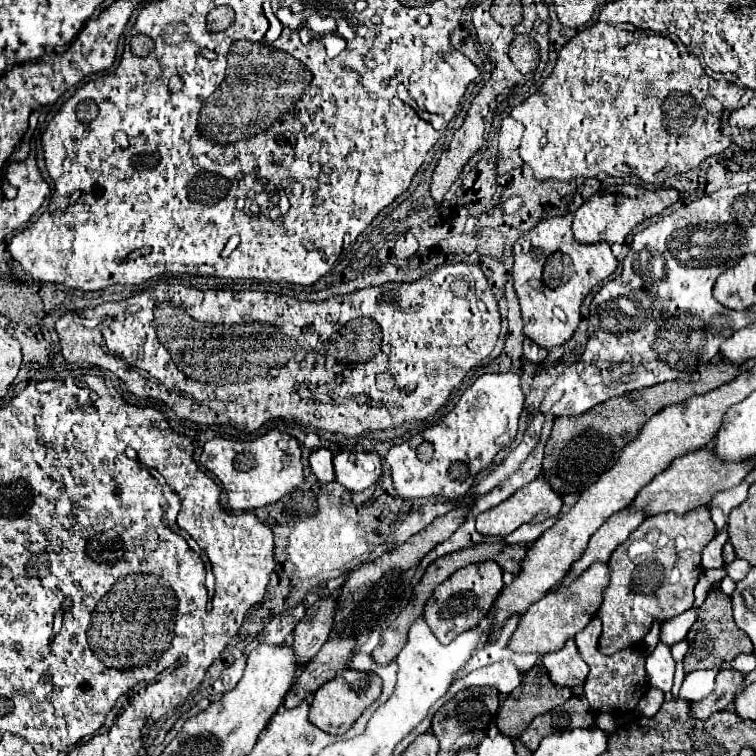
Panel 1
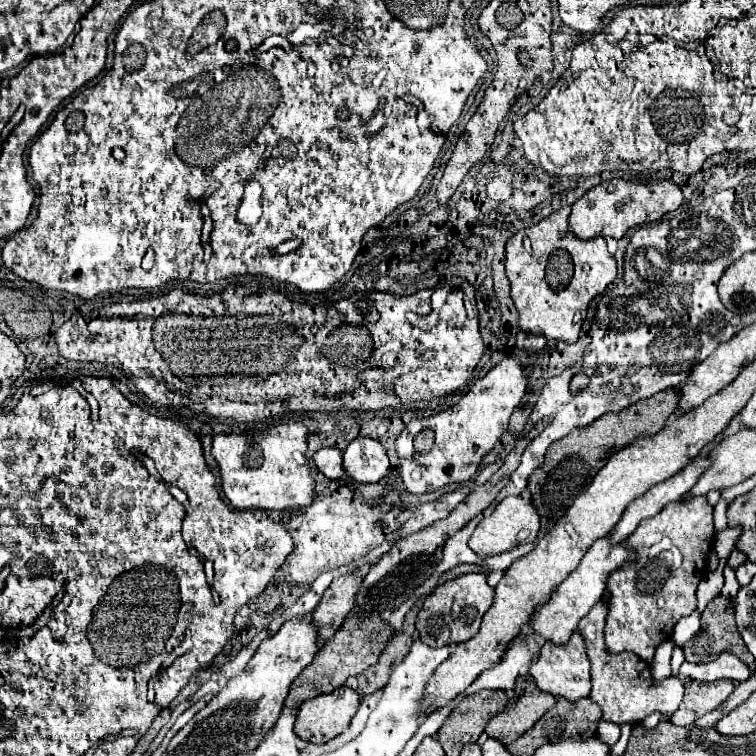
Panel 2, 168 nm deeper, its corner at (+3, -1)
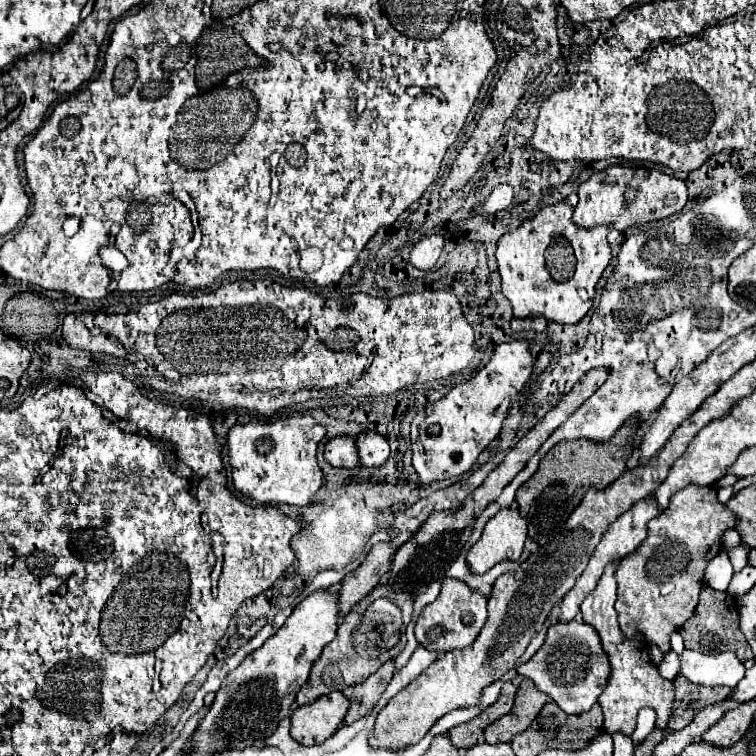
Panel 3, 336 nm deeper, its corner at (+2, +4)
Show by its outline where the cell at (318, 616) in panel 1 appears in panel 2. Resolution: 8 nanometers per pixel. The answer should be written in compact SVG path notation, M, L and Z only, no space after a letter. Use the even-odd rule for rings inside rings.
M346 574L336 578L326 588L320 604L312 614L312 622L318 626L318 646L322 646L328 638L332 638L334 632L340 628L346 614L354 606L358 586L360 578L356 578L354 574Z

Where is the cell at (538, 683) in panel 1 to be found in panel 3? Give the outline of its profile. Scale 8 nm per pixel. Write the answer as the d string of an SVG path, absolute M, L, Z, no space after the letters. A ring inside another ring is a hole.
M523 679L517 689L515 705L511 713L503 715L493 725L489 725L489 729L485 729L483 733L485 741L487 743L499 743L499 741L509 743L517 733L523 733L529 727L529 723L537 717L537 713L543 709L545 703L547 703L547 695L541 693L533 685L533 681Z

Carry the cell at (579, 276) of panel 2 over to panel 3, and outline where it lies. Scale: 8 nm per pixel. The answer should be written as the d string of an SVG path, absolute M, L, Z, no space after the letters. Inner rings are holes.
M571 193L561 203L543 207L533 219L527 219L521 227L517 227L511 233L505 233L497 241L495 257L497 257L501 281L503 281L501 289L503 289L503 295L511 301L513 315L517 319L543 315L549 321L573 325L573 323L579 323L585 317L585 313L589 311L591 301L583 301L577 295L577 289L583 287L587 293L593 293L597 281L601 279L605 267L609 265L609 261L611 261L611 249L607 243L609 227L591 227L591 229L577 227L571 219L575 205L577 205L577 193Z

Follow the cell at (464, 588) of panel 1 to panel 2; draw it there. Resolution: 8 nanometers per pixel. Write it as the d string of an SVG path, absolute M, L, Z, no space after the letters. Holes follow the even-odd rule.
M482 572L464 574L454 580L444 582L442 586L438 586L434 590L432 596L426 598L422 610L418 612L416 628L420 632L420 640L432 648L440 648L440 646L446 646L452 642L456 642L456 644L466 642L468 638L472 638L478 632L482 616L492 604L492 596L494 596L494 588L488 586L486 574L482 574Z

